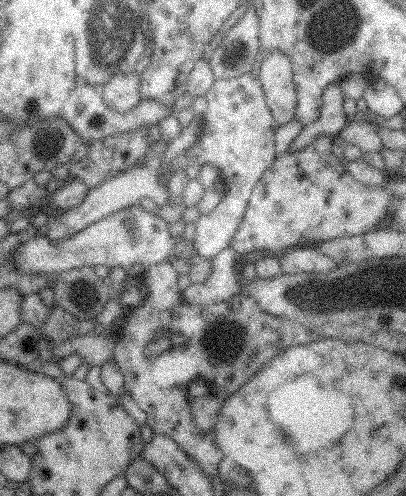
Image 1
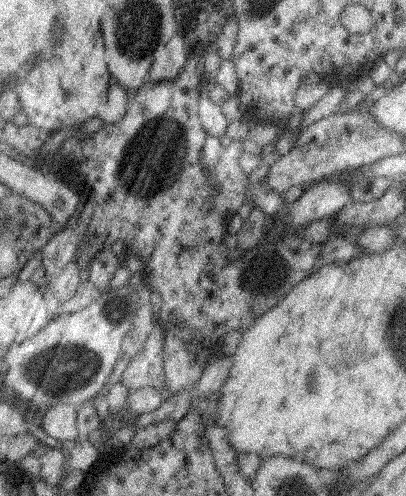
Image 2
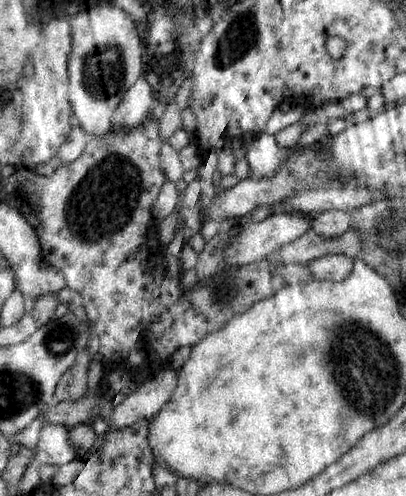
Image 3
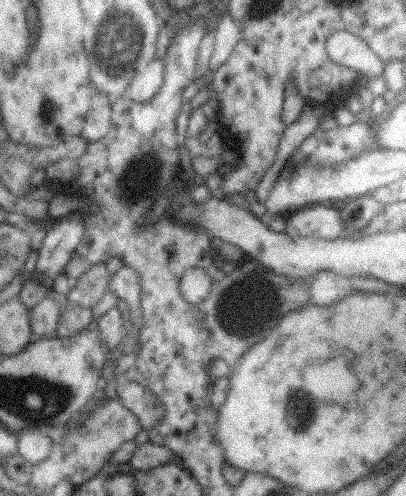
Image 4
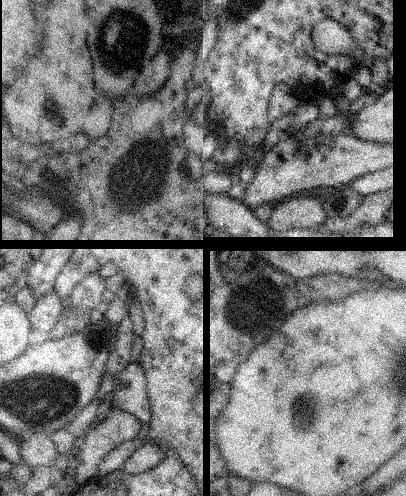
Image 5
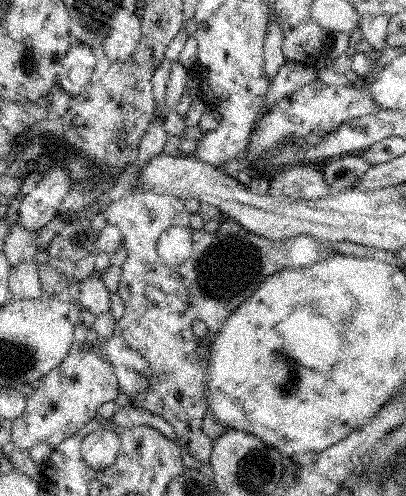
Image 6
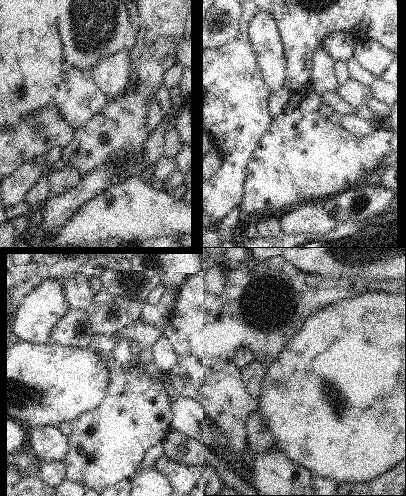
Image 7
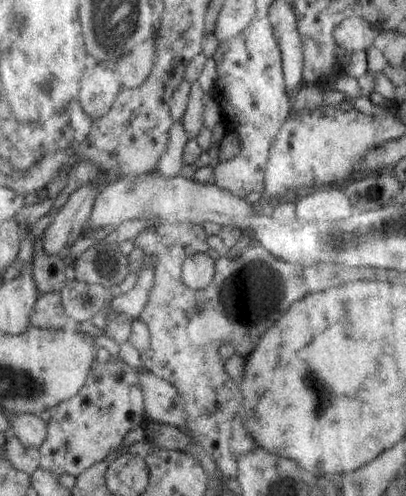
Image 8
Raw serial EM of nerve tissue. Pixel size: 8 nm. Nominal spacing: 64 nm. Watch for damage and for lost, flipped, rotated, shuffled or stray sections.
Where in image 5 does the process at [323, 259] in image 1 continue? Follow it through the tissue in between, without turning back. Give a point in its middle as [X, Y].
[309, 213]

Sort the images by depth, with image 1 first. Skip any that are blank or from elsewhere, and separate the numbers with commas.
1, 7, 8, 6, 4, 5, 2, 3

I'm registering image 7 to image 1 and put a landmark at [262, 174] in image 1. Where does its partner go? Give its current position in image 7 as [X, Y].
[257, 139]

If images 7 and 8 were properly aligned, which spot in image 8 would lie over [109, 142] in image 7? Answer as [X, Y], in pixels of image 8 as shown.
[129, 130]

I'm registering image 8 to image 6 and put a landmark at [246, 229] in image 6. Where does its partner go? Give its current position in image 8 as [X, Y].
[269, 253]

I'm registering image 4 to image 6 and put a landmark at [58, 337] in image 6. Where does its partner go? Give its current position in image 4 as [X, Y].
[78, 377]

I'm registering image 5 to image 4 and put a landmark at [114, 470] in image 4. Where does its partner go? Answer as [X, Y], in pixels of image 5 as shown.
[114, 471]

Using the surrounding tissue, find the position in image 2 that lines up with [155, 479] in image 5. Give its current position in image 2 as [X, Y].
[173, 451]

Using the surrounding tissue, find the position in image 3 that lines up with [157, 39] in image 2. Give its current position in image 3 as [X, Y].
[121, 78]

